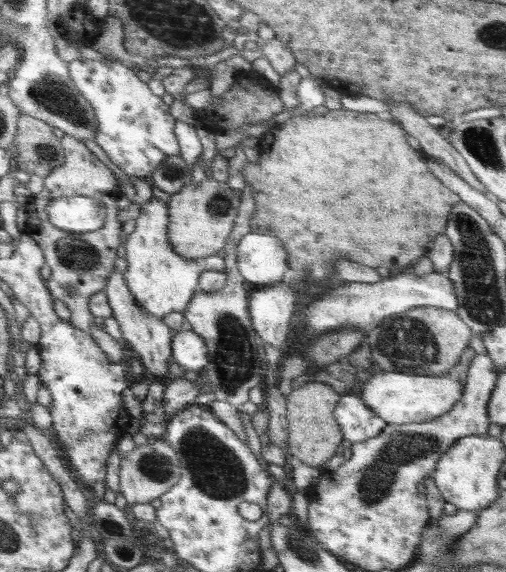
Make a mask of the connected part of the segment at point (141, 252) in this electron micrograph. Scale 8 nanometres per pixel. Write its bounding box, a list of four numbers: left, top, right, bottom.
[123,197,225,319]

